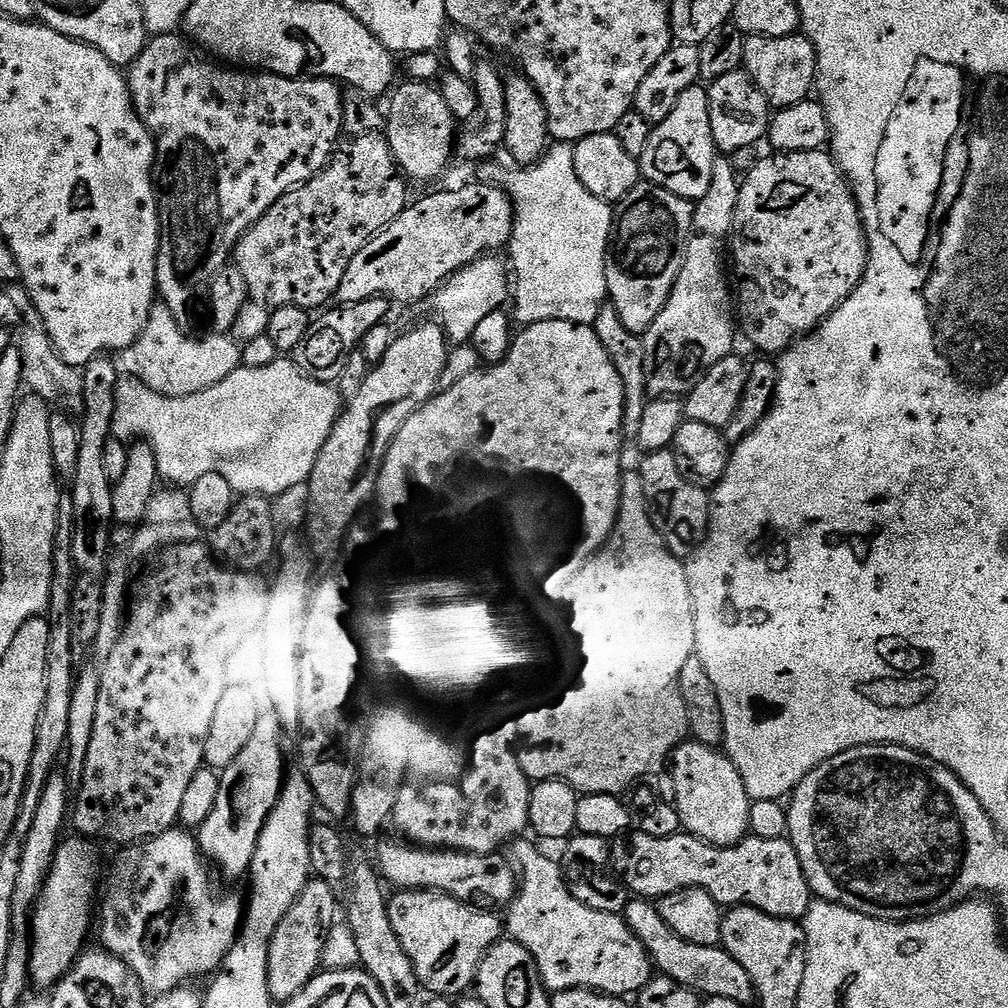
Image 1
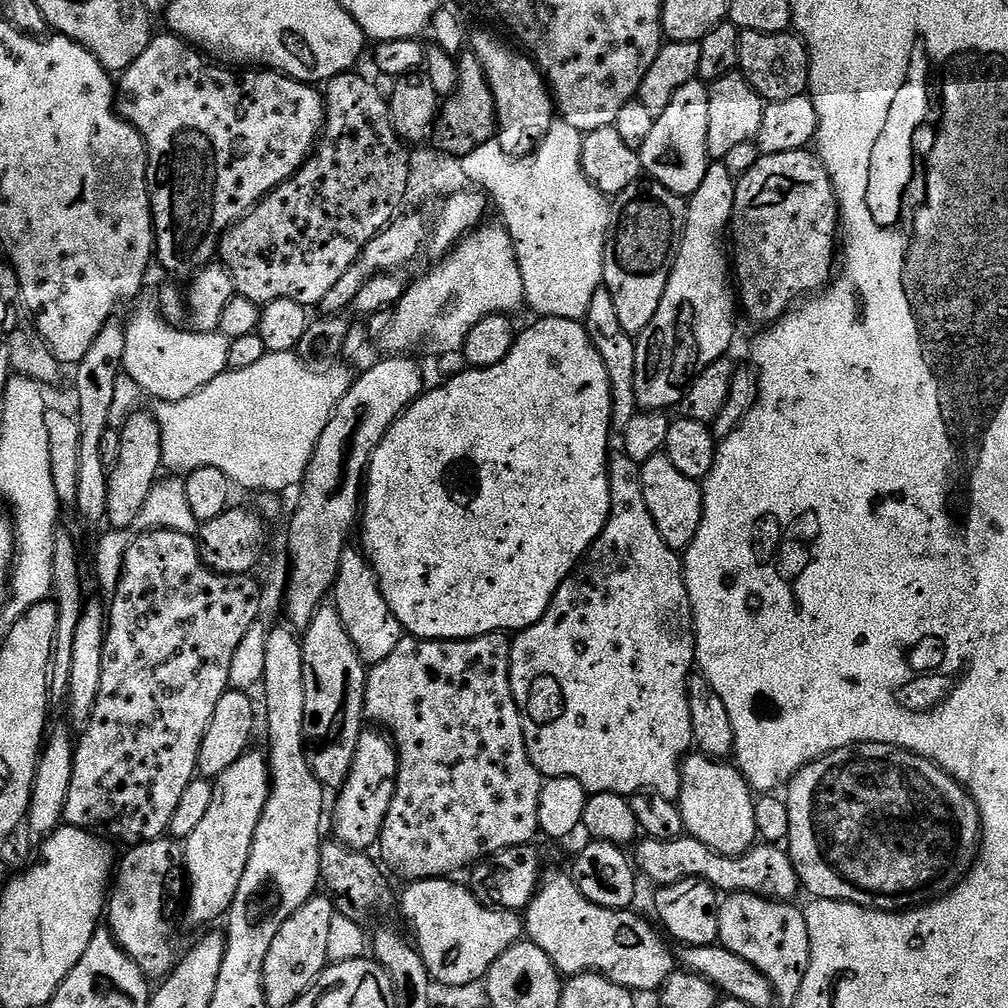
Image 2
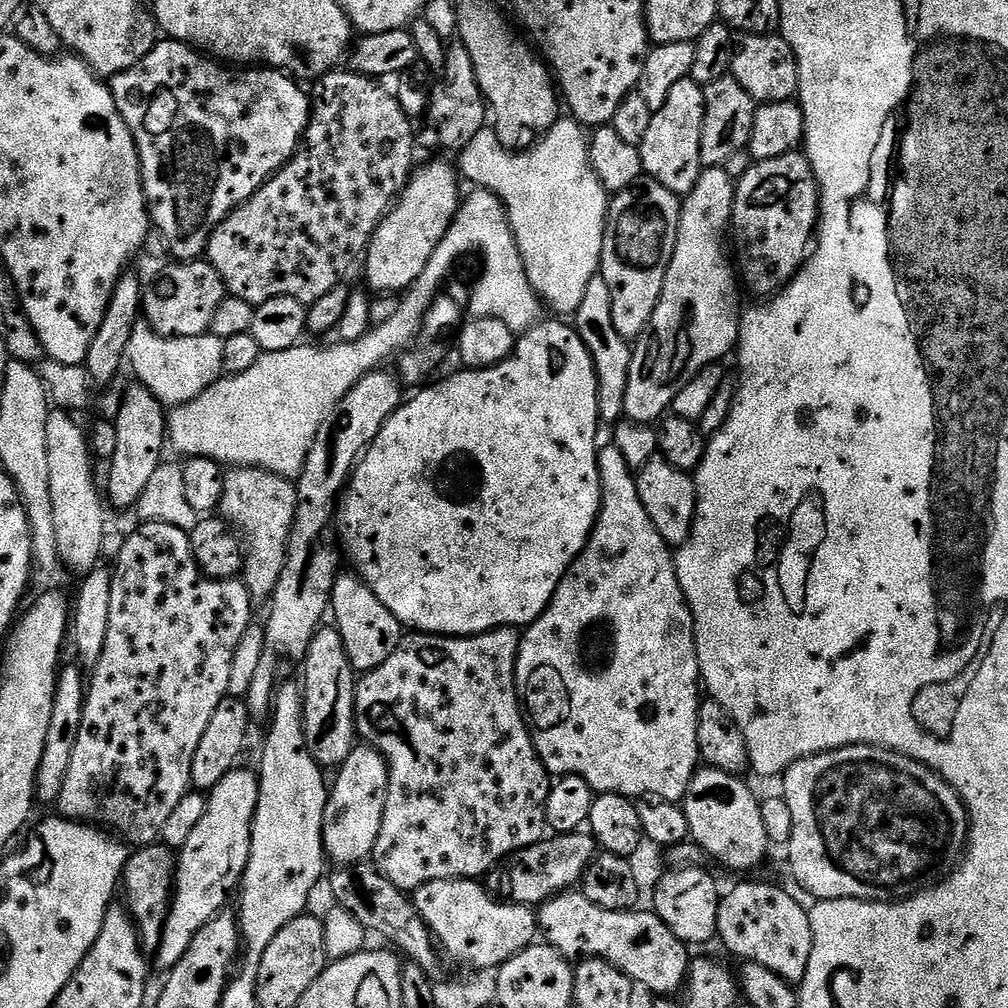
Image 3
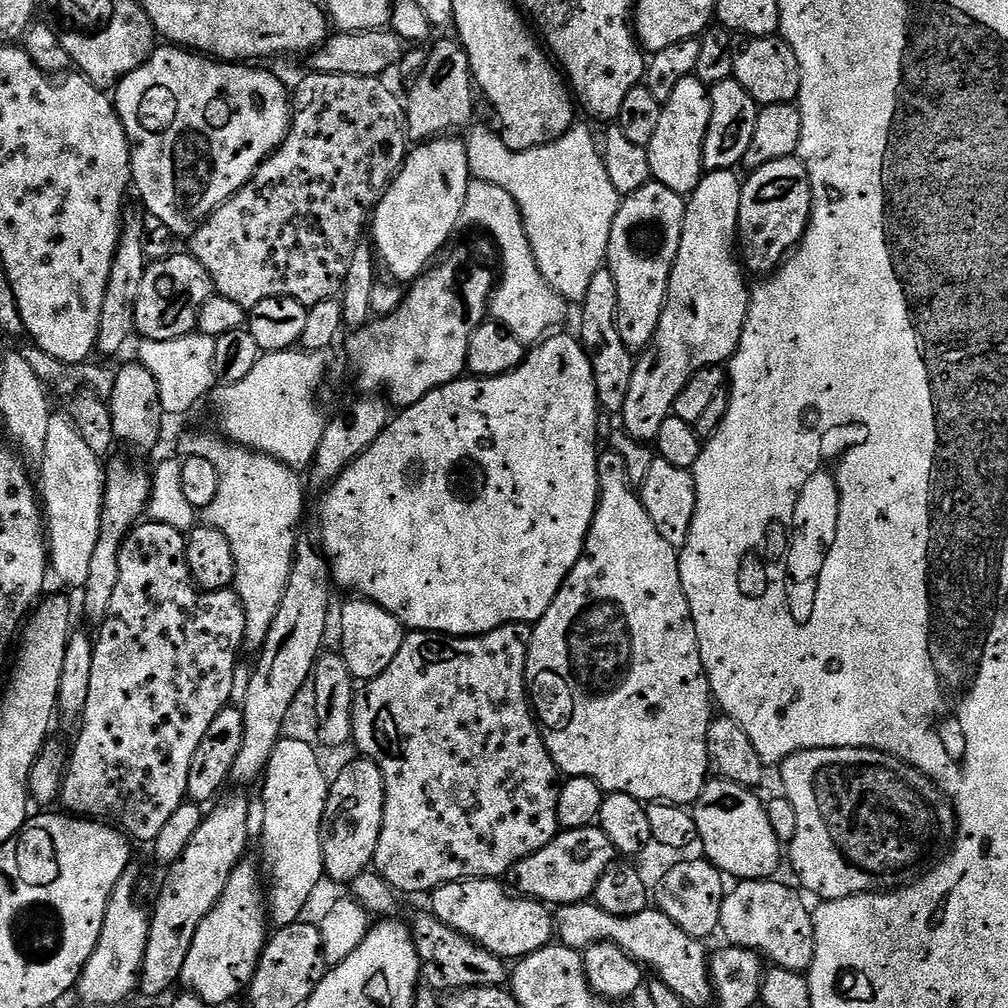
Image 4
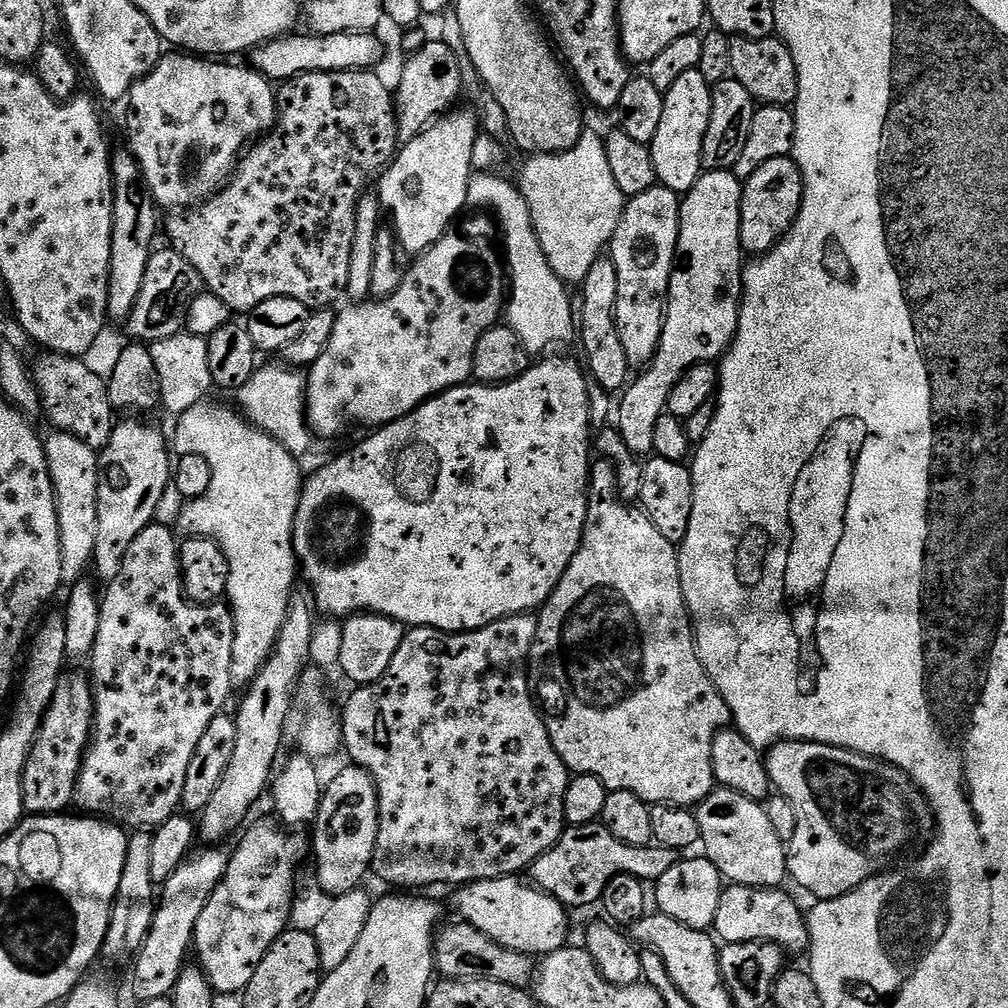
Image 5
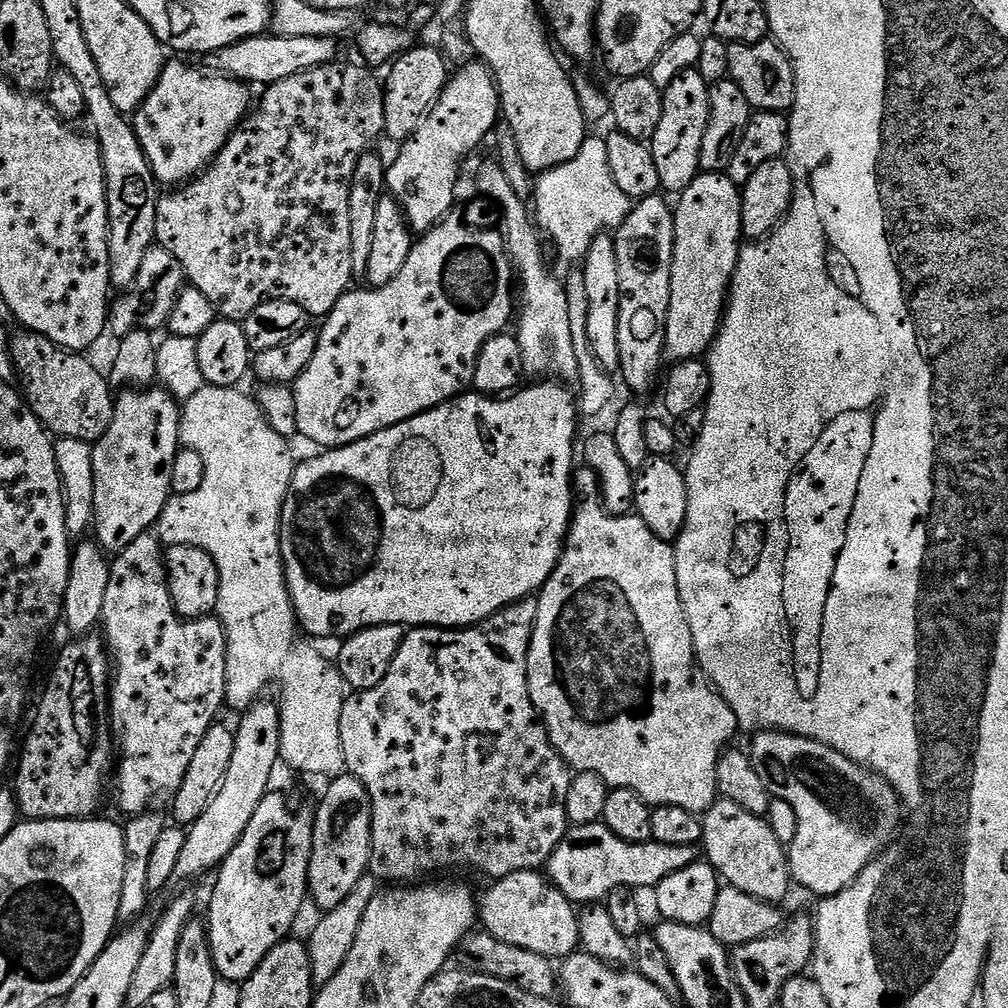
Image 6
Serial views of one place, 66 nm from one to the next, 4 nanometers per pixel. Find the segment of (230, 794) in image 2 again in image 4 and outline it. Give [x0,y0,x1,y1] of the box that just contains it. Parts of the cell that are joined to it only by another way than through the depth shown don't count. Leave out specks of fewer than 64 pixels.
[138,796,248,996]

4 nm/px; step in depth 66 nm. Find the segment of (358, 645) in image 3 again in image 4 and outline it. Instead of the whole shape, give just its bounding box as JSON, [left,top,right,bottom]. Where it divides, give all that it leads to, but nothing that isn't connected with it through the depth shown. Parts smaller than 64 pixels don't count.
[338,598,406,682]

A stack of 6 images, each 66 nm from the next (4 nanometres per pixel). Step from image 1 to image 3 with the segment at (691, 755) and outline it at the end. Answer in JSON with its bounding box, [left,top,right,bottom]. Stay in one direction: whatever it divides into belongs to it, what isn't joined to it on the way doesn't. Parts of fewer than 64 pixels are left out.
[682,767,770,872]

